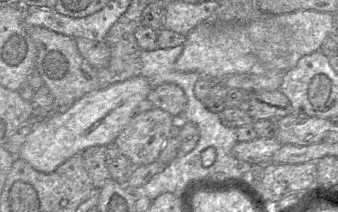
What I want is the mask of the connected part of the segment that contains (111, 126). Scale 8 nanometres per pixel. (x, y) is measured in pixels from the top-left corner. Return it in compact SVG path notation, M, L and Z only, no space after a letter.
M141 75L115 83L105 89L96 89L84 95L67 109L56 110L48 117L38 120L33 130L25 139L18 156L36 170L43 173L51 173L70 157L82 153L89 147L108 146L114 143L120 132L137 113L138 105L147 99L150 91L151 85Z

